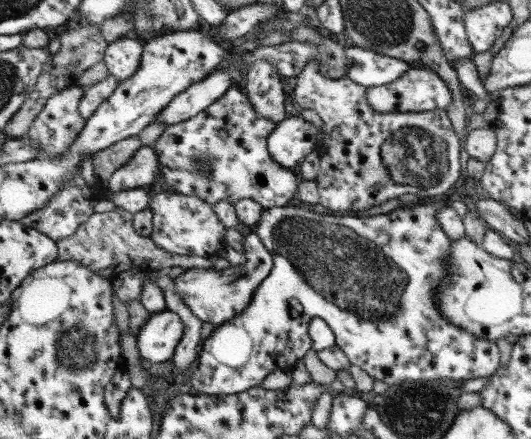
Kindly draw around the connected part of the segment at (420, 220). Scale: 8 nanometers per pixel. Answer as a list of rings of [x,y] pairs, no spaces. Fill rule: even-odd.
[[[444,199],[440,200],[440,202],[436,201],[428,204],[424,204],[421,200],[411,200],[406,201],[387,214],[366,215],[363,217],[315,213],[312,210],[301,209],[296,206],[266,209],[257,224],[256,233],[263,239],[264,246],[272,254],[274,267],[270,275],[264,279],[262,285],[255,291],[251,304],[238,317],[217,326],[215,333],[202,343],[200,359],[194,366],[195,371],[190,378],[191,384],[202,394],[236,395],[262,385],[266,377],[275,369],[291,372],[298,365],[298,361],[303,361],[313,347],[310,327],[311,321],[315,318],[326,320],[326,323],[336,334],[337,344],[343,348],[352,364],[366,371],[374,380],[384,381],[388,386],[398,385],[406,380],[436,381],[453,379],[456,381],[491,376],[495,369],[499,367],[496,344],[493,341],[472,336],[467,330],[451,324],[439,312],[439,303],[436,299],[437,289],[440,288],[441,279],[447,275],[447,265],[443,262],[443,259],[449,257],[449,253],[451,253],[451,241],[446,238],[444,232],[437,225],[435,215],[449,203],[450,201]],[[290,299],[297,299],[303,308],[302,313],[297,318],[292,317],[292,313],[290,313],[290,307],[292,307]]]

